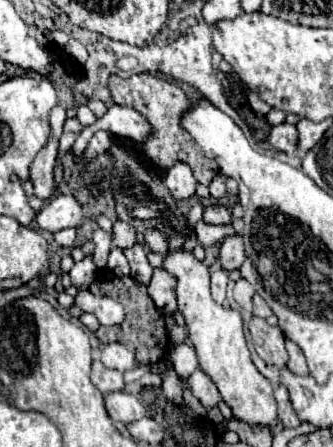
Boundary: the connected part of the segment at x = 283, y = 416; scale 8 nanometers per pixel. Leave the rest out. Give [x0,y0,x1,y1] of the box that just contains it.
[274,386,300,428]

